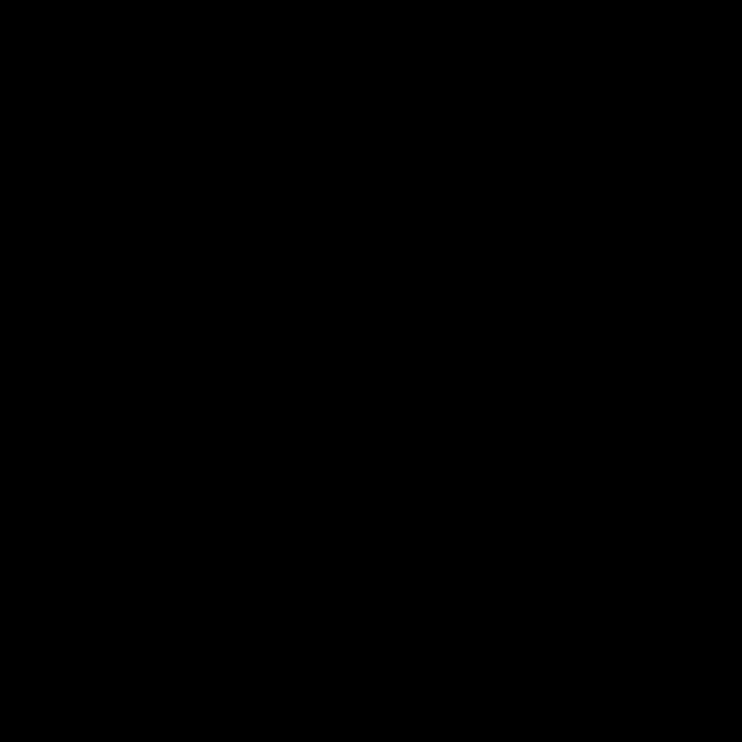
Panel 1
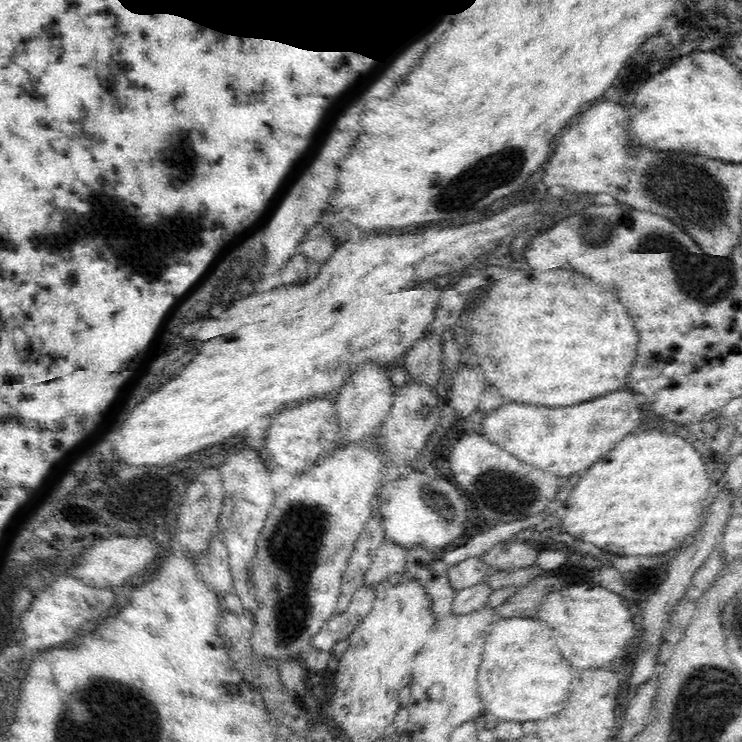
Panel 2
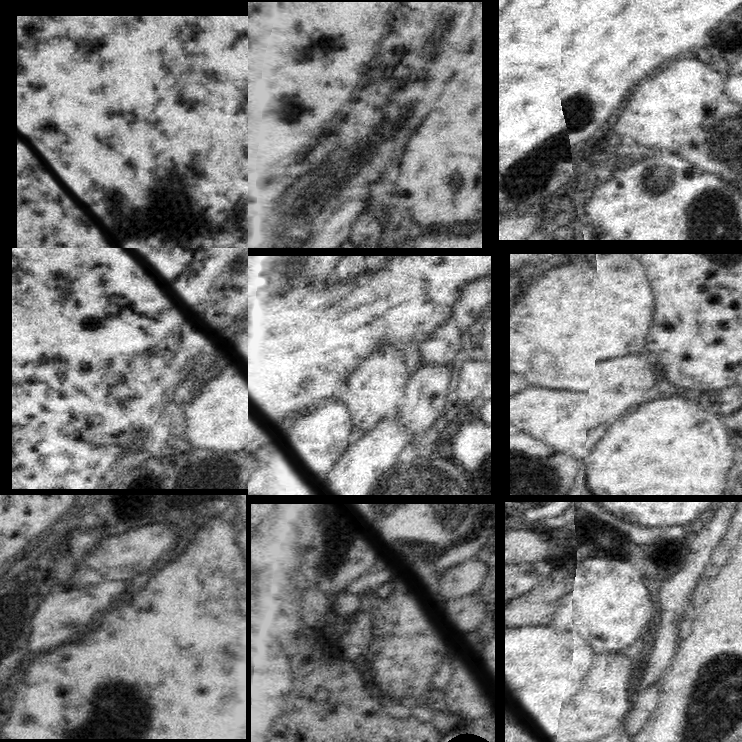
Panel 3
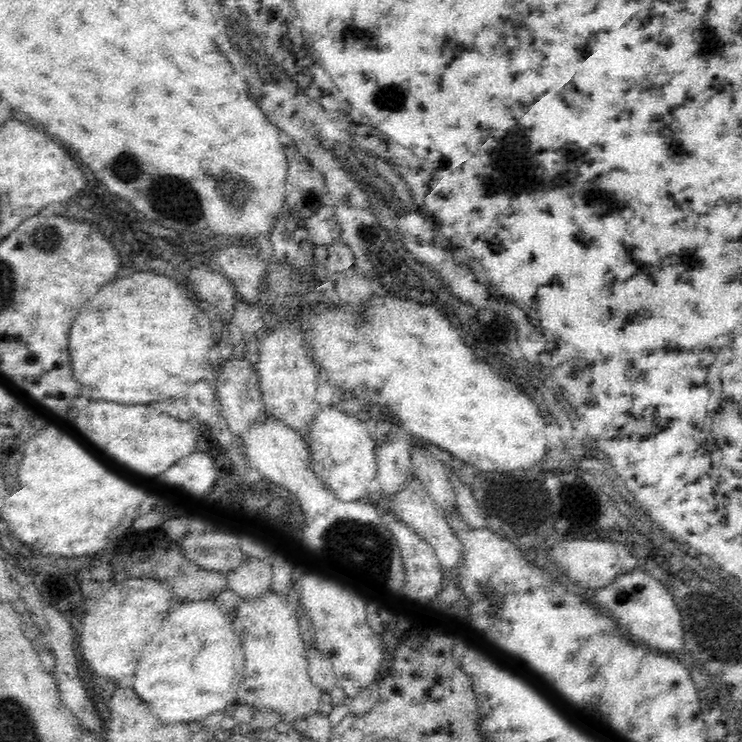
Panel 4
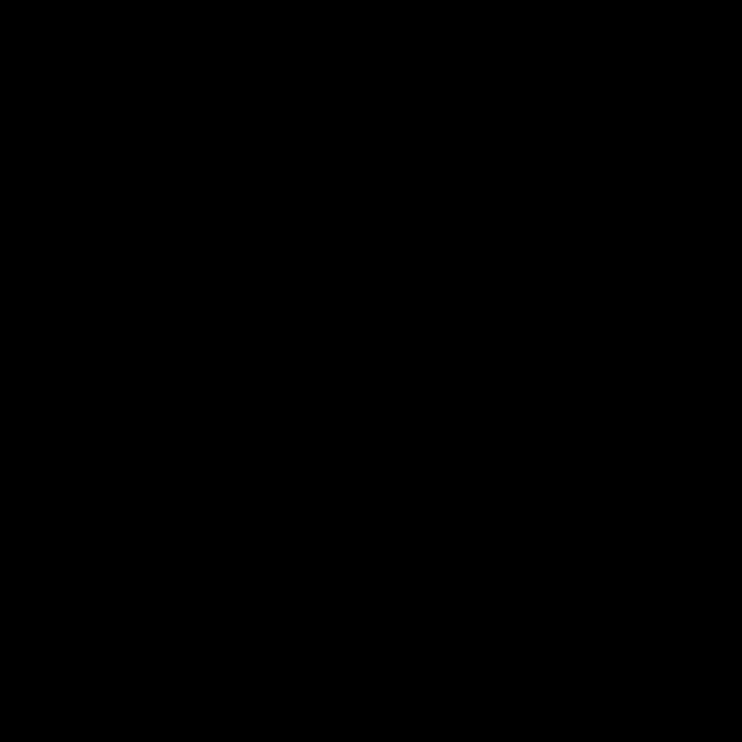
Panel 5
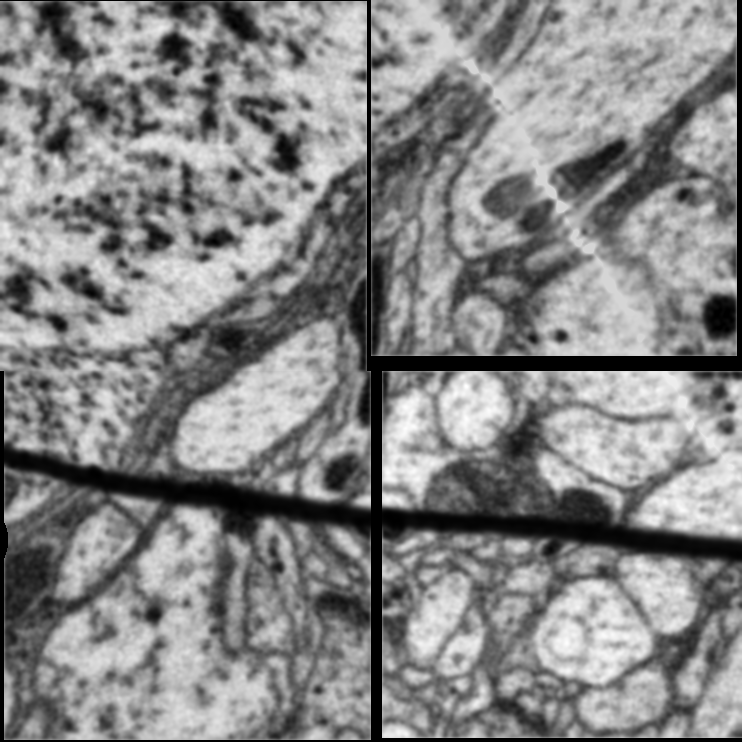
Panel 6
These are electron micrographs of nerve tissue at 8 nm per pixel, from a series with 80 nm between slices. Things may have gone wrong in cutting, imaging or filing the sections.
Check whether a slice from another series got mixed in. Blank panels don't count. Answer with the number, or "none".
none

